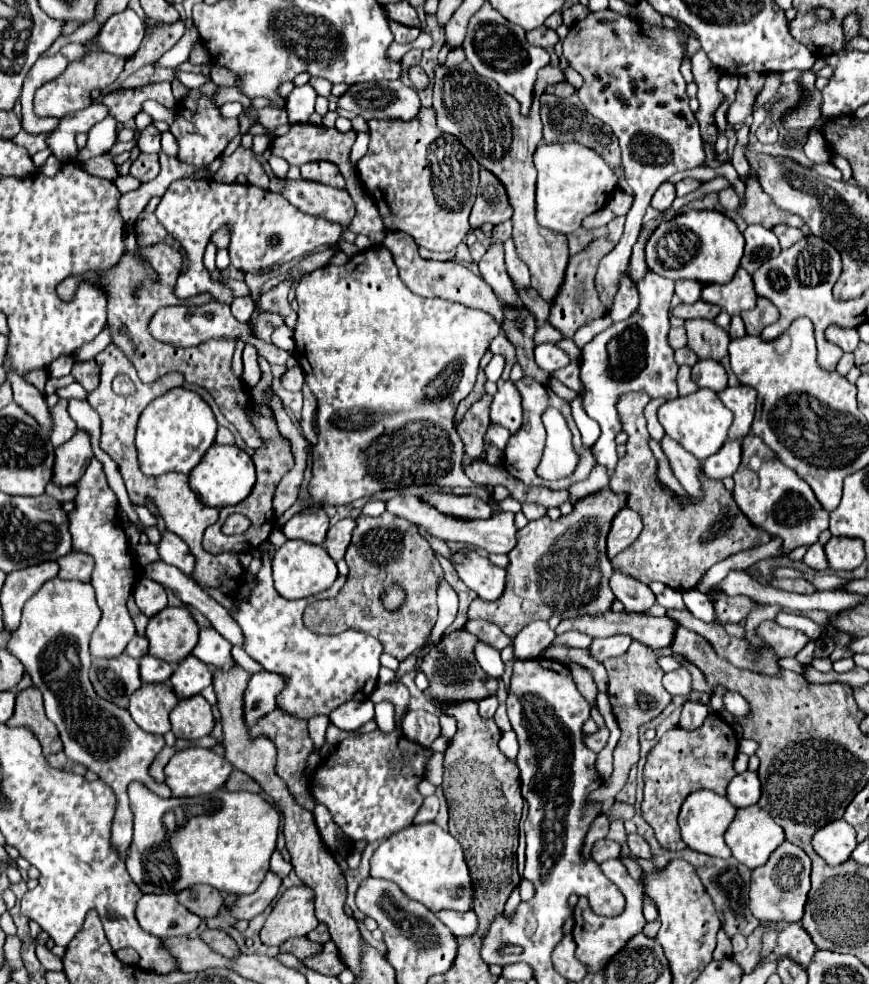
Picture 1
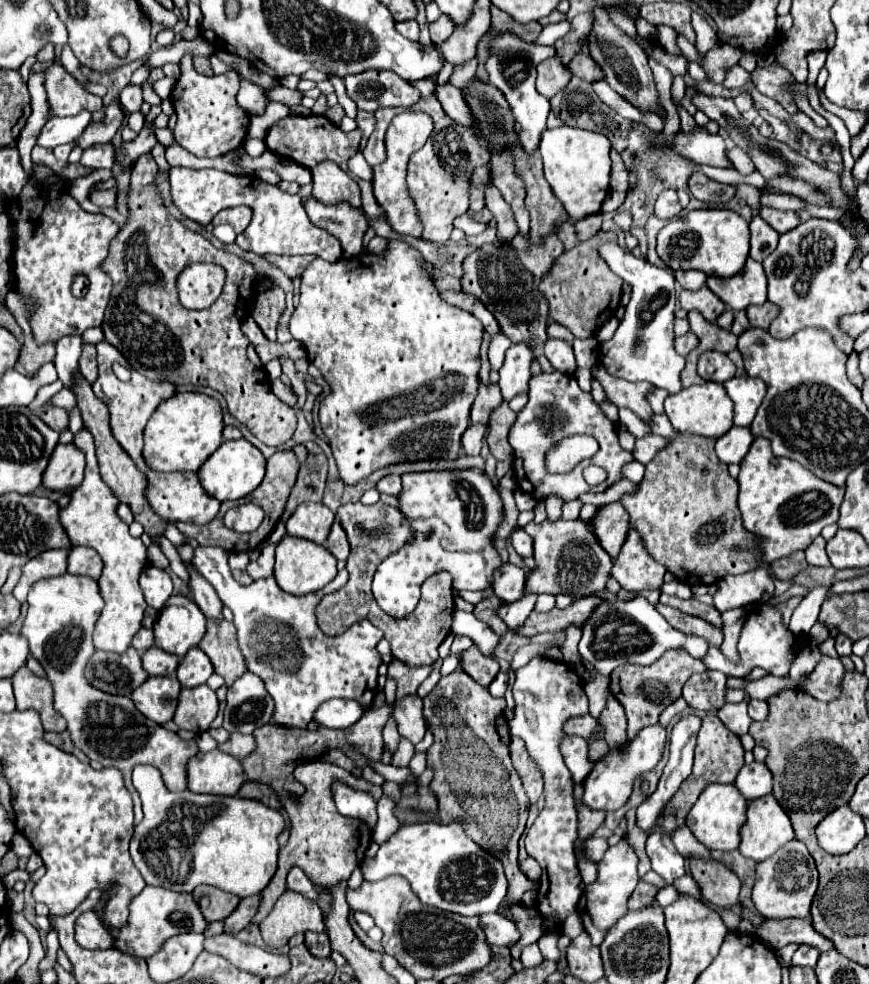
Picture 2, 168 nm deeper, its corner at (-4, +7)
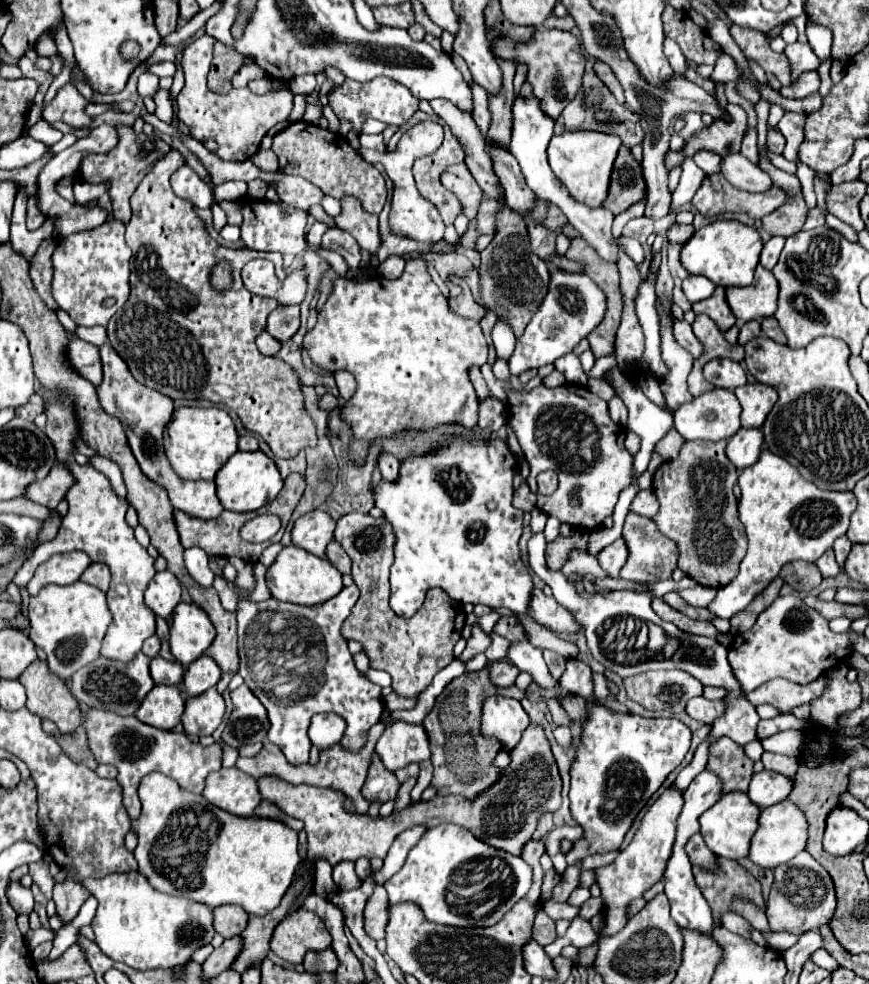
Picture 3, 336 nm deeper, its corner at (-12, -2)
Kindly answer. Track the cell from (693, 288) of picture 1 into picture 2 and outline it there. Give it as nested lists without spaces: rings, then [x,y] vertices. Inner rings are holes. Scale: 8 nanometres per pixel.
[[[680,270],[674,276],[682,284],[682,288],[686,288],[686,290],[700,290],[706,284],[706,278],[708,278],[706,274],[700,274],[698,270],[688,270],[688,272]]]

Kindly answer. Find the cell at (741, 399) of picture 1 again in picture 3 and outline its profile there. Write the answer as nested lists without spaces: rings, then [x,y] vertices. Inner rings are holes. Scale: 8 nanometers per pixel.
[[[748,383],[734,389],[734,393],[742,405],[742,427],[762,427],[766,415],[778,399],[778,393],[770,385],[762,383]]]

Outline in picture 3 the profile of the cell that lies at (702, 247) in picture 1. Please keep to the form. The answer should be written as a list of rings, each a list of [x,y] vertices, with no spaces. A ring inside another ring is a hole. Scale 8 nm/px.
[[[714,221],[692,235],[692,239],[682,247],[682,265],[692,275],[704,275],[714,285],[722,287],[744,287],[752,283],[754,269],[762,251],[762,239],[754,227],[738,221]]]

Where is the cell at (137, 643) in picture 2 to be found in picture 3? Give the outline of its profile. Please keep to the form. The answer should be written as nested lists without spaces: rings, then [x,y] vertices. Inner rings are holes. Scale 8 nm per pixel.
[[[152,635],[150,639],[144,641],[144,647],[142,647],[142,653],[144,655],[148,655],[152,659],[152,657],[158,655],[158,651],[160,651],[160,639],[156,635]]]

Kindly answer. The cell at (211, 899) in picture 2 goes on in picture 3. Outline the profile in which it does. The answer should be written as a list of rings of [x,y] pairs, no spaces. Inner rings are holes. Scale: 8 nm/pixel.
[[[224,905],[214,909],[214,929],[224,939],[238,937],[248,923],[248,913],[242,911],[242,907],[236,905]]]

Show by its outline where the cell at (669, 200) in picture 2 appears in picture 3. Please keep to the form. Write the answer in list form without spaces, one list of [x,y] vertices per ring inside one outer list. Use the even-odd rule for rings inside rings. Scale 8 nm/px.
[[[674,225],[670,231],[668,231],[668,241],[670,243],[676,243],[676,245],[684,245],[686,241],[690,241],[690,237],[694,235],[694,227],[692,225]]]

